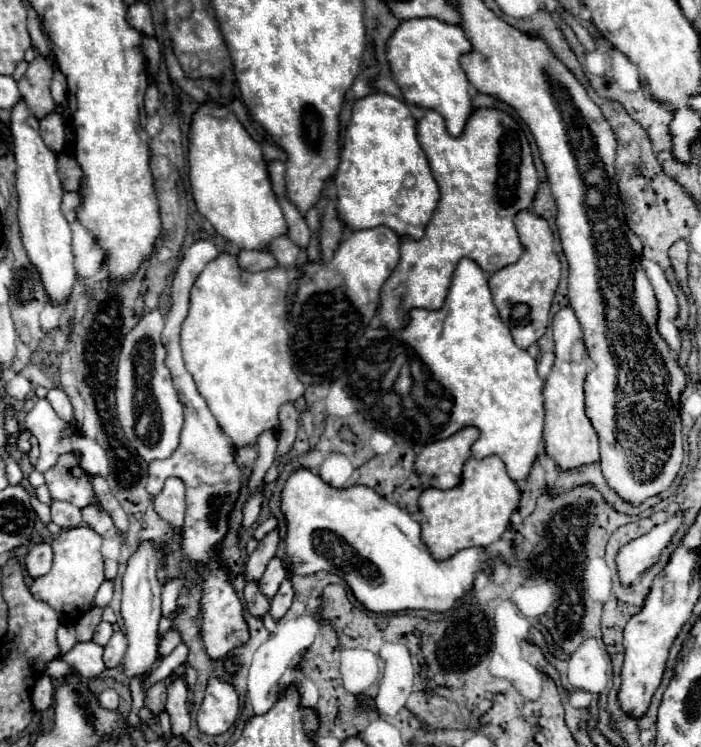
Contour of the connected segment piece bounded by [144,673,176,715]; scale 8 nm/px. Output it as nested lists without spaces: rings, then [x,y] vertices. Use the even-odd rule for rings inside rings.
[[[176,673],[164,677],[162,681],[158,681],[156,685],[152,685],[148,691],[146,691],[146,697],[144,697],[144,705],[152,711],[152,715],[160,715],[164,711],[164,703],[166,703],[166,693],[168,693],[168,685],[176,681]]]

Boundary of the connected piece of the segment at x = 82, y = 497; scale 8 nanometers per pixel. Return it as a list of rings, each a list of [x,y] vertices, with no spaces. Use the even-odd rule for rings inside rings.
[[[62,455],[58,463],[44,473],[44,477],[54,499],[70,501],[76,507],[96,503],[90,477],[78,467],[74,455]]]

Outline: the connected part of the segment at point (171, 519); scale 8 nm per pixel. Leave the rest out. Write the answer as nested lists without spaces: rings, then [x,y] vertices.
[[[168,477],[162,493],[154,499],[154,507],[156,507],[156,513],[164,521],[168,521],[172,527],[180,529],[182,523],[184,523],[184,511],[186,511],[182,479]]]

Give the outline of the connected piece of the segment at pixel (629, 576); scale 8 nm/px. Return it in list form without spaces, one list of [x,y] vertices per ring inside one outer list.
[[[682,513],[674,515],[668,523],[654,527],[650,533],[634,539],[618,553],[618,575],[624,585],[630,585],[640,579],[640,573],[648,569],[658,555],[666,549],[670,537],[682,523]]]

